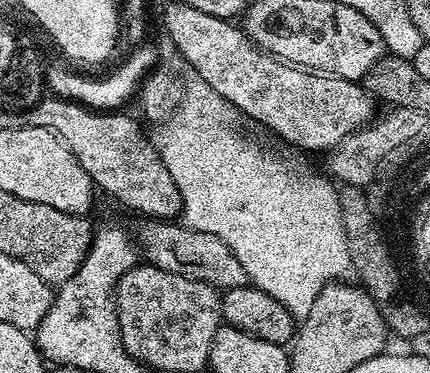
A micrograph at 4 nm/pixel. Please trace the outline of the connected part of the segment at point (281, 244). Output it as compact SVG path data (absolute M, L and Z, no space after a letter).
M188 75L188 78L184 81L184 93L182 89L176 108L168 114L166 120L159 126L159 129L161 128L160 141L158 140L160 158L162 163L166 163L166 171L170 171L170 179L174 179L174 187L178 187L178 195L182 197L180 212L183 224L194 231L206 231L206 235L218 235L218 239L222 239L222 243L226 243L226 247L230 247L230 251L234 251L234 255L238 255L238 263L242 263L249 282L255 285L257 289L266 291L266 295L278 299L278 303L282 303L282 307L289 309L293 317L302 319L310 311L314 299L318 299L322 287L339 282L341 277L352 269L348 240L342 223L340 194L337 186L327 176L295 177L274 154L259 149L250 138L244 137L243 131L240 130L240 121L242 122L241 114L229 101L222 99L222 95L218 95L218 91L214 91L214 87L207 85L201 77Z

